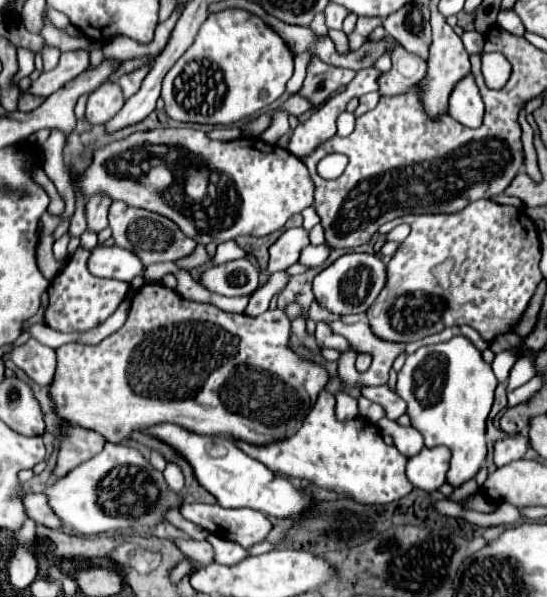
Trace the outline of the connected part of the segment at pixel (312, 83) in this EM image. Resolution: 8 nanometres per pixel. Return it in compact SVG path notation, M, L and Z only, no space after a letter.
M314 58L308 66L308 76L304 80L304 86L300 88L298 96L306 98L312 108L318 108L324 104L340 86L346 86L354 78L354 70L328 66L322 60Z

